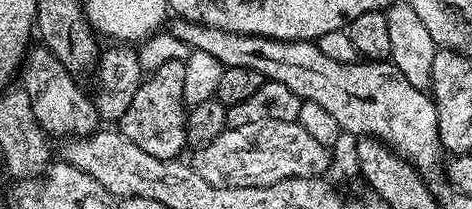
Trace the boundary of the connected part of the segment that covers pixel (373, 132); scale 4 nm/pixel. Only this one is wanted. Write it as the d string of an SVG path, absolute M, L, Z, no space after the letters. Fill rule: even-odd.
M180 17L172 21L174 23L171 32L179 42L185 43L194 51L211 53L211 57L215 57L215 61L219 61L222 68L255 69L255 73L262 75L266 81L287 85L287 89L291 89L291 93L295 93L302 101L314 102L335 117L342 132L350 131L353 137L372 137L380 143L385 143L397 156L406 159L416 171L430 173L429 171L440 165L443 148L439 137L437 106L422 88L411 85L411 81L407 81L407 77L403 77L403 73L399 73L399 69L391 61L356 61L343 64L321 53L313 41L296 43L268 39L262 35L240 35L223 29L205 27L201 23L190 23L189 20Z

